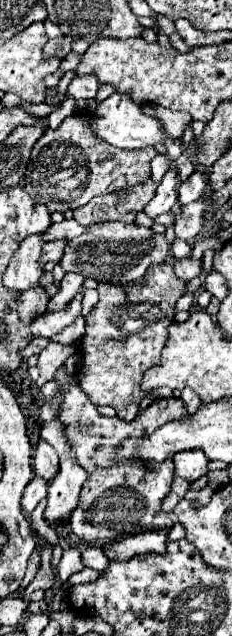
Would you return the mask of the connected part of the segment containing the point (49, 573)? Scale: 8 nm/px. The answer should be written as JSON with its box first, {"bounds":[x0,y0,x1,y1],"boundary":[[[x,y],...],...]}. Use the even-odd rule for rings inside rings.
{"bounds":[24,546,55,598],"boundary":[[[49,546],[39,548],[41,552],[42,569],[36,574],[33,581],[28,585],[24,592],[24,598],[29,597],[37,589],[47,590],[55,583],[55,574],[51,569],[52,550]]]}

